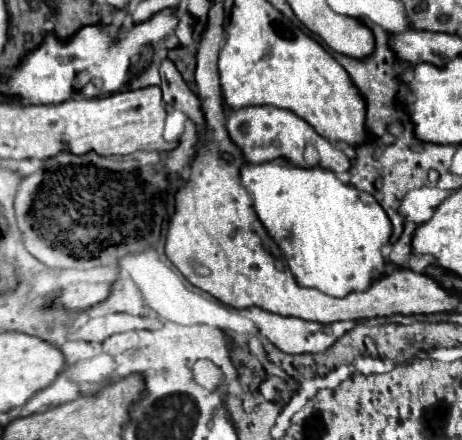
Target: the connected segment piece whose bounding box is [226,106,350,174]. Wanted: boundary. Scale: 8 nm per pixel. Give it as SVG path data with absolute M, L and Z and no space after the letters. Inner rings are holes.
M246 106L246 108L240 108L240 110L232 110L228 114L226 128L228 128L228 134L230 134L232 142L242 150L244 158L252 164L284 158L290 164L294 164L298 168L304 168L306 166L304 156L302 156L304 146L314 144L318 154L320 154L320 168L332 170L336 174L346 172L350 168L350 160L340 150L336 150L326 138L316 134L314 128L308 122L304 122L302 118L298 118L290 110L282 110L282 108L274 108L274 106Z

